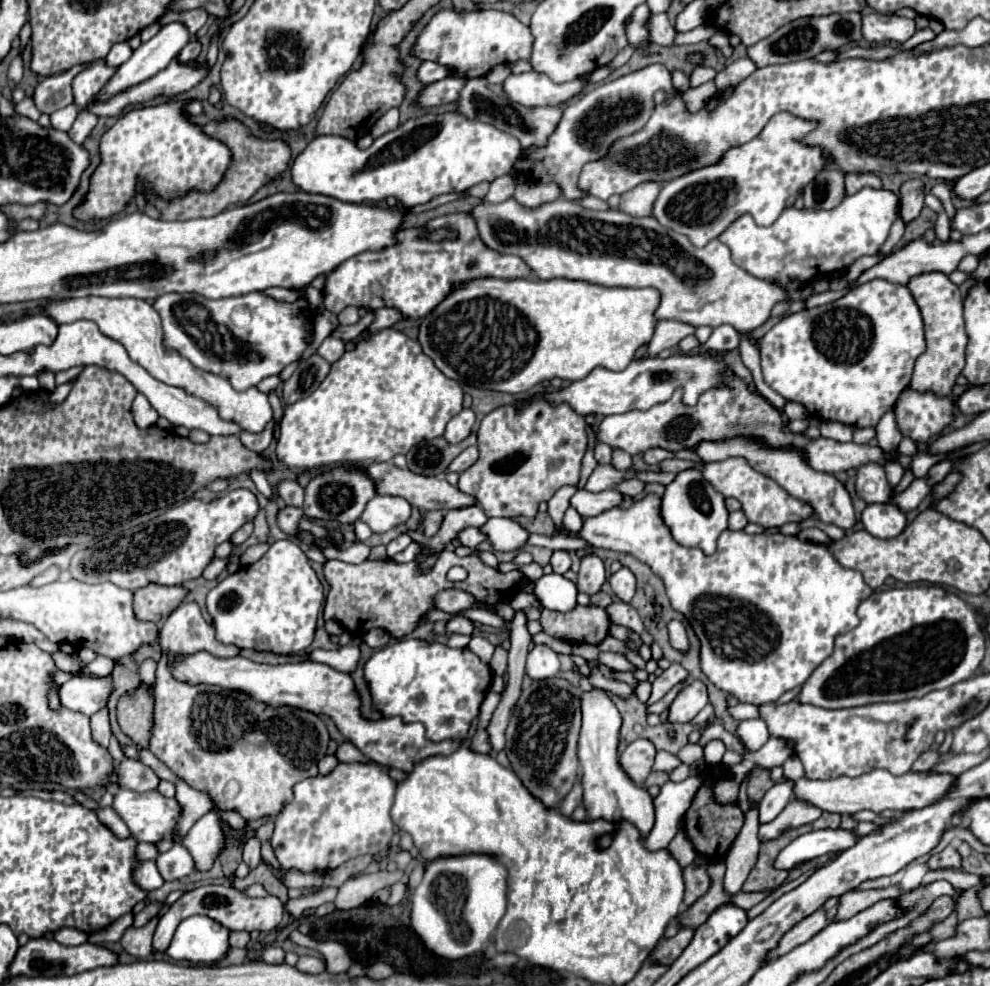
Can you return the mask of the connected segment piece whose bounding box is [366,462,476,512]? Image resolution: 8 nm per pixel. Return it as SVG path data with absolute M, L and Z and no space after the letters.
M380 462L380 464L370 464L366 466L368 474L374 478L376 482L376 490L378 494L390 494L390 496L402 496L406 498L412 506L418 506L422 510L458 510L458 508L466 508L466 506L474 506L476 498L462 494L456 486L448 484L446 478L438 478L438 476L422 476L422 474L414 474L412 470L402 470L398 466L394 466L392 462Z

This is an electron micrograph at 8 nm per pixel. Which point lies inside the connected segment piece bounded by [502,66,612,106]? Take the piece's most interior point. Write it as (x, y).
(529, 88)

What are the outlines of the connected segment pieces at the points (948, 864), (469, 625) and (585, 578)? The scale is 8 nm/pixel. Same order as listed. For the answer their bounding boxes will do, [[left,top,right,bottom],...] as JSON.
[[928,846,962,870],[446,616,474,636],[578,556,606,596]]

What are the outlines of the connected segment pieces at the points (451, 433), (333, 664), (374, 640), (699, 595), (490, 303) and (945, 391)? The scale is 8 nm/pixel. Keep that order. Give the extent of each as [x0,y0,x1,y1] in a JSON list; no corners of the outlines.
[[444,408,474,444],[306,638,362,672],[362,630,390,648],[580,494,874,704],[418,278,660,394],[906,272,966,396]]

